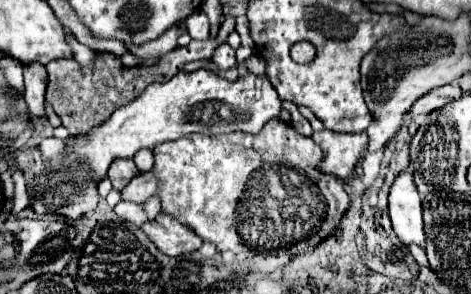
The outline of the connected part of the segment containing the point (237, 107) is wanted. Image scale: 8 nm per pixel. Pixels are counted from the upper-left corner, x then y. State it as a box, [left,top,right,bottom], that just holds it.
[72,70,282,180]

